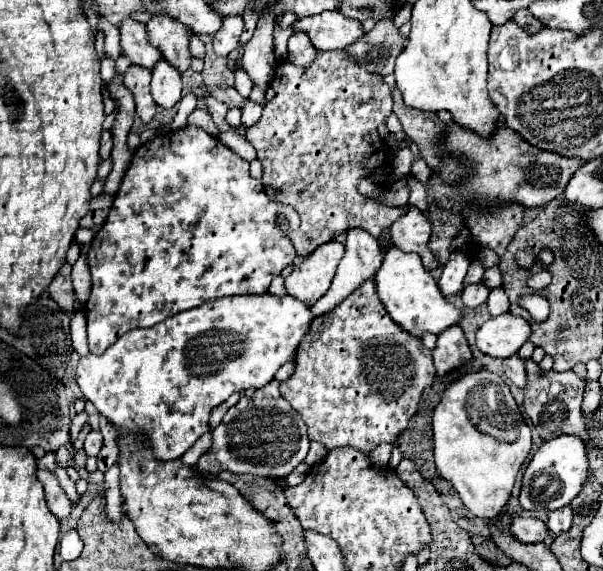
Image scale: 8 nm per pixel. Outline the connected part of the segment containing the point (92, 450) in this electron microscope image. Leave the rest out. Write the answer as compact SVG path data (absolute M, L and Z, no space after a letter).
M90 431L88 437L86 437L86 441L84 441L86 453L90 457L97 457L100 447L102 447L102 435L100 435L100 431Z

